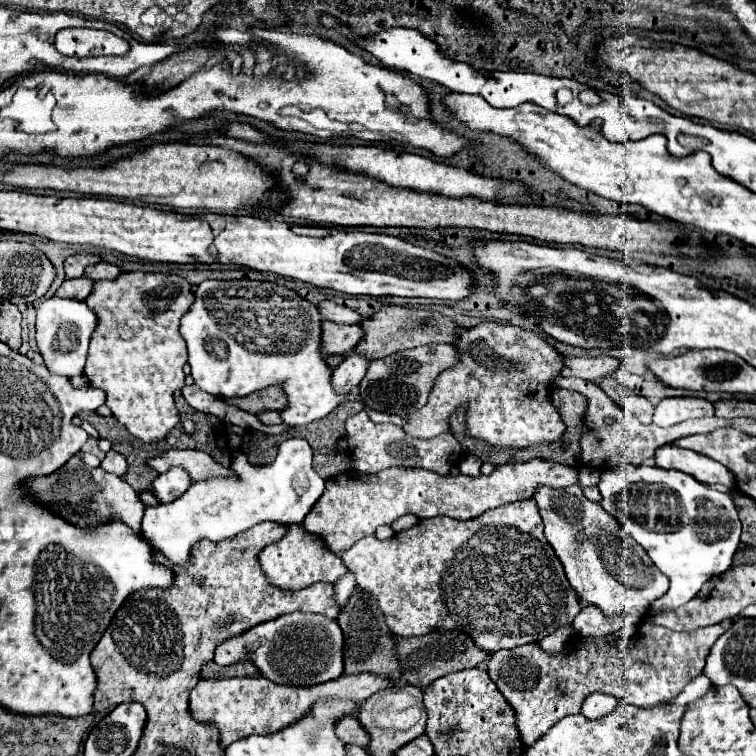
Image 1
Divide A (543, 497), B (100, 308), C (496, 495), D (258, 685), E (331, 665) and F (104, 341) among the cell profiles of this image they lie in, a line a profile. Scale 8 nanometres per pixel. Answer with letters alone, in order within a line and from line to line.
A
B F
C
D
E

